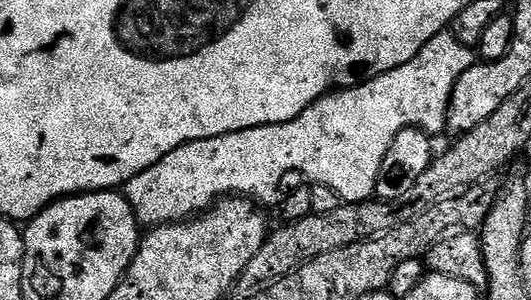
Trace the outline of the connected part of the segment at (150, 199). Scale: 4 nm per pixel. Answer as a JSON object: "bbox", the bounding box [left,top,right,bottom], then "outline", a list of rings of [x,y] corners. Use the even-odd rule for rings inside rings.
{"bbox":[125,32,477,228],"outline":[[[444,32],[433,36],[433,40],[429,40],[429,44],[425,44],[425,48],[421,48],[421,52],[417,52],[417,56],[413,56],[413,60],[409,60],[409,64],[401,64],[401,68],[393,68],[393,72],[385,72],[379,74],[375,78],[369,79],[368,82],[362,82],[359,86],[349,86],[346,88],[336,89],[334,92],[319,98],[313,104],[309,104],[309,108],[305,108],[305,112],[301,112],[301,116],[297,116],[293,120],[289,120],[285,124],[269,124],[268,126],[258,126],[257,128],[245,128],[241,132],[233,132],[225,136],[213,136],[209,140],[193,140],[189,144],[181,144],[181,148],[173,148],[173,152],[169,152],[169,156],[165,156],[161,160],[157,160],[157,164],[153,164],[149,168],[145,168],[145,172],[141,172],[137,176],[133,176],[133,180],[129,180],[125,187],[125,197],[127,203],[133,208],[135,218],[139,222],[140,227],[156,228],[159,226],[167,226],[170,222],[186,222],[189,218],[194,218],[196,214],[210,210],[216,202],[228,196],[242,196],[254,200],[260,207],[268,208],[280,197],[279,185],[283,182],[286,174],[304,174],[308,183],[316,186],[324,186],[325,188],[333,188],[333,192],[337,192],[337,196],[347,204],[352,202],[366,202],[375,193],[375,185],[377,184],[377,172],[381,172],[381,160],[385,160],[385,152],[389,152],[389,144],[393,144],[397,132],[401,132],[405,128],[415,126],[419,130],[428,132],[434,131],[434,126],[440,125],[441,116],[446,115],[449,108],[449,98],[453,96],[453,88],[457,84],[457,80],[461,80],[461,76],[465,76],[465,72],[469,72],[471,66],[476,65],[477,54],[474,49],[465,44],[461,44],[461,40],[457,40],[457,36],[450,32]]]}

